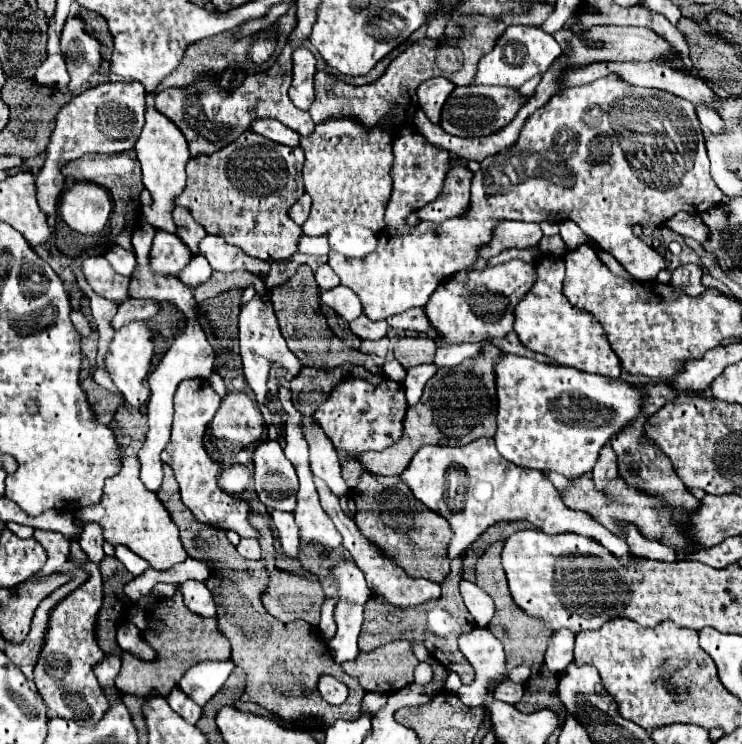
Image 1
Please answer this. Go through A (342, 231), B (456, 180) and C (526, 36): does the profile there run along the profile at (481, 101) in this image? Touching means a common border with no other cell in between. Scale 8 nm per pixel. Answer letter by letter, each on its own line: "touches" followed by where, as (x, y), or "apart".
A: apart
B: apart
C: touches (497, 84)

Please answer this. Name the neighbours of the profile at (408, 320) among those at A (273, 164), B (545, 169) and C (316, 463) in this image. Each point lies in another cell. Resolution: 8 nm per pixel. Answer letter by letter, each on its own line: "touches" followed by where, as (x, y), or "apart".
A: apart
B: touches (404, 311)
C: apart

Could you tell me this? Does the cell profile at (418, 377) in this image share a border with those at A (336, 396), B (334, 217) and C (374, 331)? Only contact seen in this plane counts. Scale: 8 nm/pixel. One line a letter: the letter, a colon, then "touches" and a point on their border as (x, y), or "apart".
A: touches (404, 395)
B: apart
C: apart

